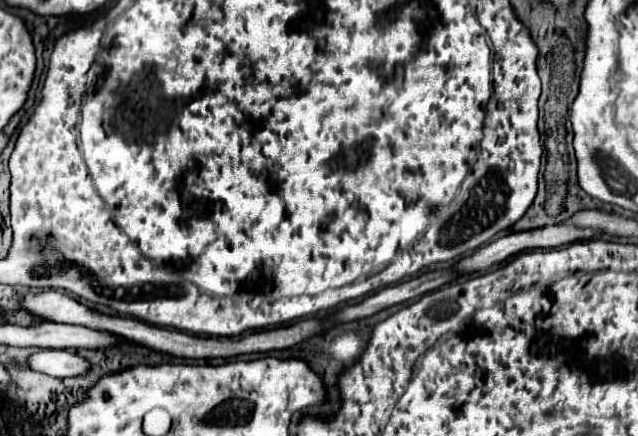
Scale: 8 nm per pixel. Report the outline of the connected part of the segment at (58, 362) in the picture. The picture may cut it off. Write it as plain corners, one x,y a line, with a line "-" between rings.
41,350
31,356
29,364
33,370
55,376
55,378
81,376
91,370
89,360
67,350

